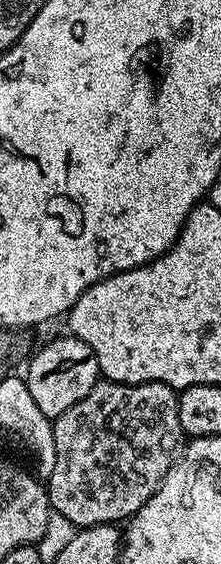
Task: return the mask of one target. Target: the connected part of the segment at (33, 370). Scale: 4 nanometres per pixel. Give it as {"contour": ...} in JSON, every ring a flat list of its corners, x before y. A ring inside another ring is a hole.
{"contour":[[74,337,55,339,47,343,31,359,25,378,29,393,33,393,33,401,37,401,37,409,45,413,52,421,58,419,61,413,73,409,77,401,81,401,100,382,101,376,97,357,93,349,85,341]]}

